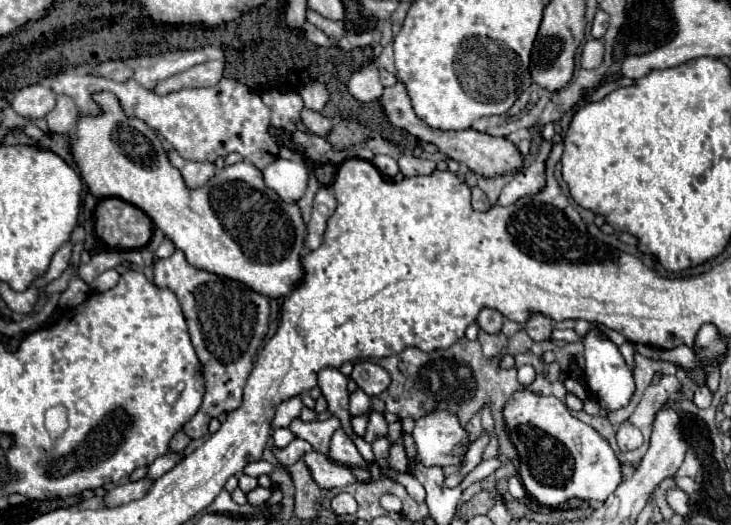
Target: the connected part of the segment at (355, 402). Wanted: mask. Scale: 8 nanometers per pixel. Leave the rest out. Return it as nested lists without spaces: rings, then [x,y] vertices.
[[[357,389],[349,397],[349,413],[357,417],[357,415],[369,415],[369,411],[371,411],[371,397],[365,395],[361,389]]]

